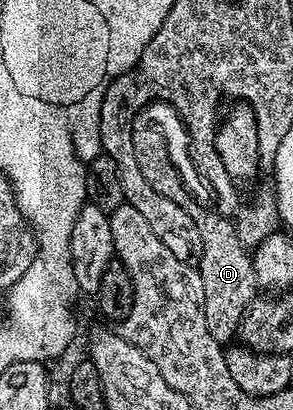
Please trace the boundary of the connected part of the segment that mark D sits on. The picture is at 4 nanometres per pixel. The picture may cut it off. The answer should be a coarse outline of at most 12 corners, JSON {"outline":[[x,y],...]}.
{"outline":[[134,121],[143,179],[195,219],[207,331],[232,342],[259,293],[250,250],[208,209],[159,126]]}

